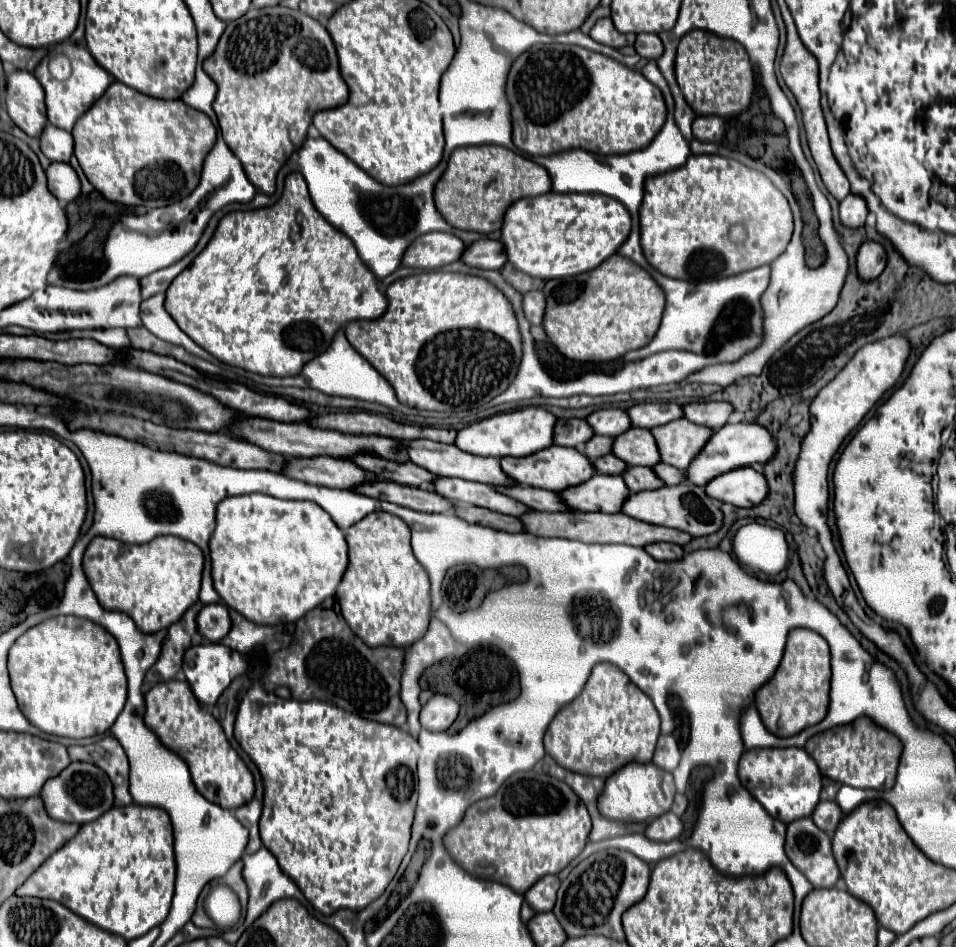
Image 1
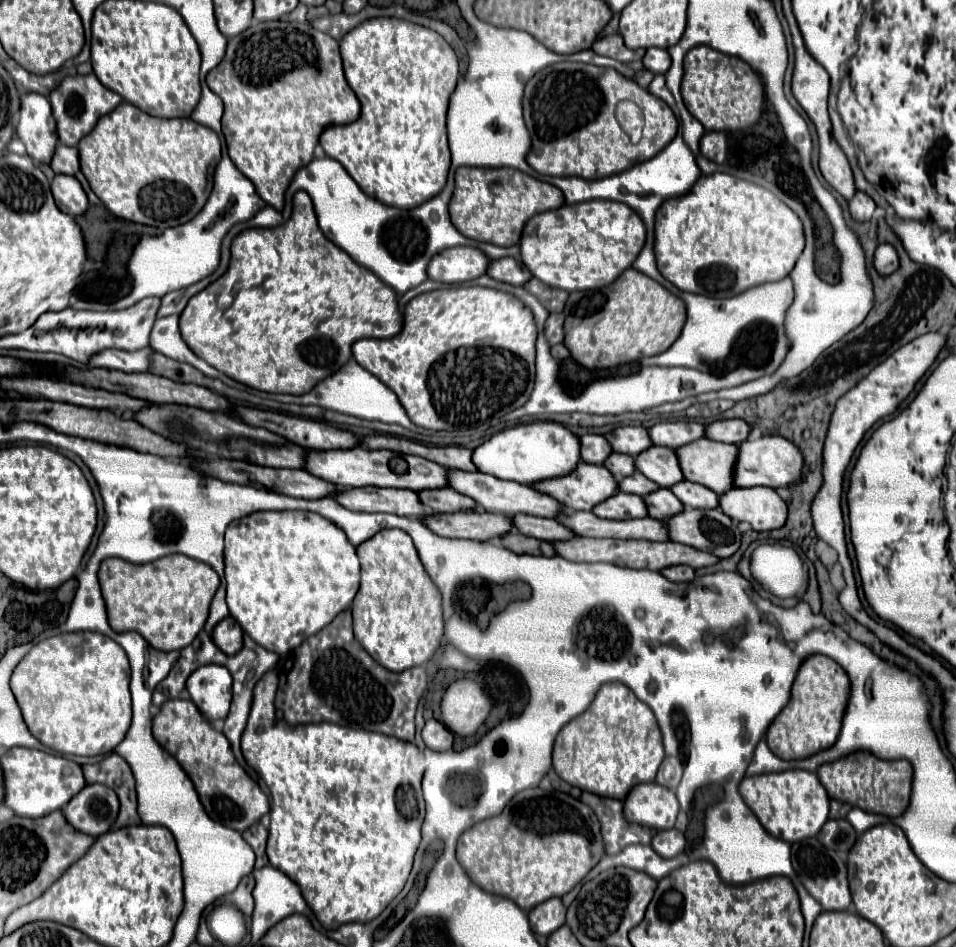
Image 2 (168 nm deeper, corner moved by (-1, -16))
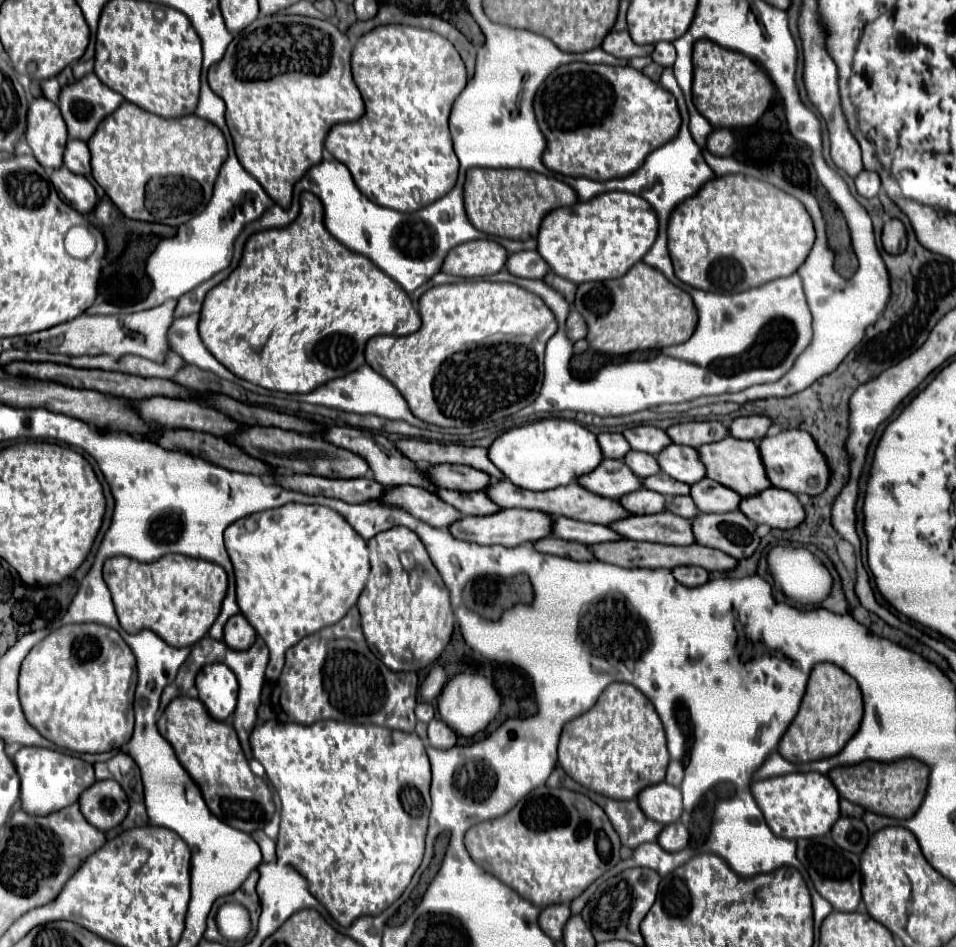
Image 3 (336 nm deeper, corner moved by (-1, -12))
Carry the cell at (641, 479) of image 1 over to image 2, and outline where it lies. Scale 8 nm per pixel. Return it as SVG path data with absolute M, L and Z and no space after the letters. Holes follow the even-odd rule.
M659 488L657 492L653 492L651 496L645 496L645 502L649 506L649 516L651 518L669 518L675 516L677 512L683 510L683 504L675 498L675 494L671 490L663 490Z

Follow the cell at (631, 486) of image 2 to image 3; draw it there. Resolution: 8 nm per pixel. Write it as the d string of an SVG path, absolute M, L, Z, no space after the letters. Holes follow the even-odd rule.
M661 472L655 474L655 476L649 476L647 480L643 480L643 488L653 490L653 492L659 492L659 494L663 494L665 498L679 496L679 494L689 494L689 484L677 482L677 480L673 480L671 476L665 476L665 474L661 474Z

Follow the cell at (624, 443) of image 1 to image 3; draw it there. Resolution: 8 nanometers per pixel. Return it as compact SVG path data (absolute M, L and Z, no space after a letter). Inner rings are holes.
M665 446L665 450L657 454L657 464L663 474L685 484L693 484L705 476L705 468L701 468L697 460L697 450L689 446Z

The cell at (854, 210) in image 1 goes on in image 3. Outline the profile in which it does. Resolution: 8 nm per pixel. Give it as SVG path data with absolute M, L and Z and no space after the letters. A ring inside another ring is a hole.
M861 172L855 178L855 188L863 198L875 198L879 192L879 174L877 172Z

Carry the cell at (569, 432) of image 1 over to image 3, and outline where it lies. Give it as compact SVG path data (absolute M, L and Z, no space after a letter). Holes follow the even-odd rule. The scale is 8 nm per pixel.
M605 432L605 434L599 434L597 436L597 442L599 442L599 448L601 448L601 454L605 458L623 458L631 448L627 444L627 440L617 434L617 432Z

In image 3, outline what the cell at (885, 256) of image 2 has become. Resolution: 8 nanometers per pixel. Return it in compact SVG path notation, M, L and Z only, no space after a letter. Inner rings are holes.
M891 220L883 226L883 236L881 236L881 244L883 244L883 250L887 254L901 254L903 252L903 240L907 244L907 238L905 238L905 226L899 222L899 220Z

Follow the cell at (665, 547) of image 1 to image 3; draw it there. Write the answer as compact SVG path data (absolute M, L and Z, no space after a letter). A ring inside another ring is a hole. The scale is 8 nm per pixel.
M677 566L671 570L675 580L681 582L681 584L687 584L689 588L693 586L701 586L709 580L709 574L705 568L699 568L699 566Z

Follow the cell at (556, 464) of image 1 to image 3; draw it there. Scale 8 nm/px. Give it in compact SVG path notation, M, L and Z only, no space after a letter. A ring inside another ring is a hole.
M609 458L601 460L601 464L593 472L579 476L575 482L597 496L611 500L617 500L623 494L641 488L641 480L625 464L621 464L621 460L609 460Z

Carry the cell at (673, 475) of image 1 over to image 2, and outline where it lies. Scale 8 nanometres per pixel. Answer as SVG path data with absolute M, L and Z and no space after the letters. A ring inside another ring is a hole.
M683 480L675 486L671 486L671 492L687 506L687 508L719 508L719 494L715 494L713 490Z

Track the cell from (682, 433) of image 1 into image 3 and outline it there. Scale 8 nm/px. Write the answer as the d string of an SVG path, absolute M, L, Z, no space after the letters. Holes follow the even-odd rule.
M725 436L719 442L699 446L697 452L701 464L705 466L705 476L739 492L741 496L755 496L757 492L763 492L765 488L771 486L757 452L757 444L753 440L737 440L733 436Z

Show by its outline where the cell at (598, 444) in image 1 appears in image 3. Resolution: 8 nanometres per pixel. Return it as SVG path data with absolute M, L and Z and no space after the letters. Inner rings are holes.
M629 450L627 456L623 458L623 462L631 468L631 472L633 472L637 478L647 478L647 476L653 476L653 474L659 472L655 456L645 454L645 452Z

